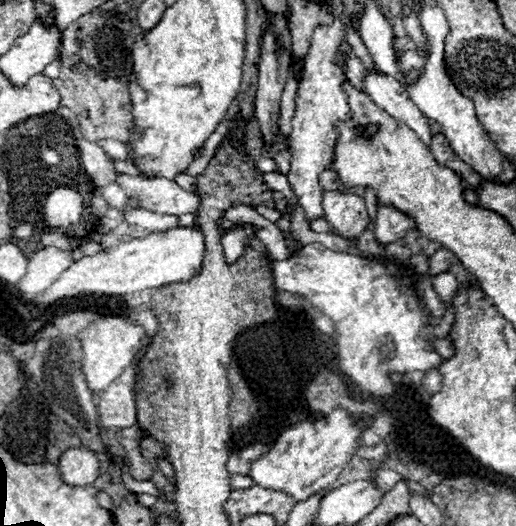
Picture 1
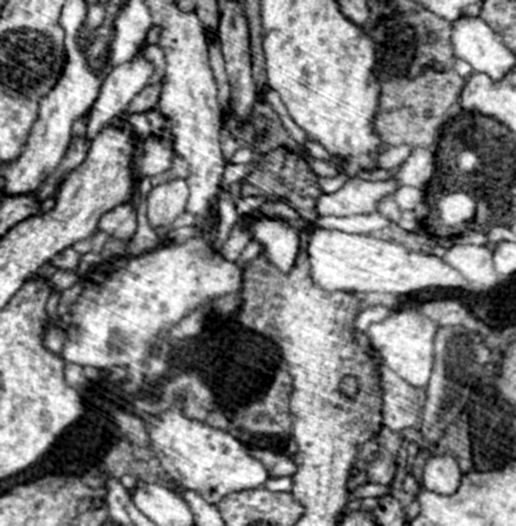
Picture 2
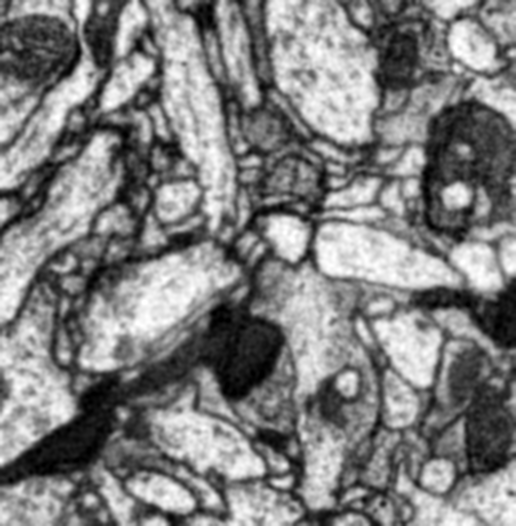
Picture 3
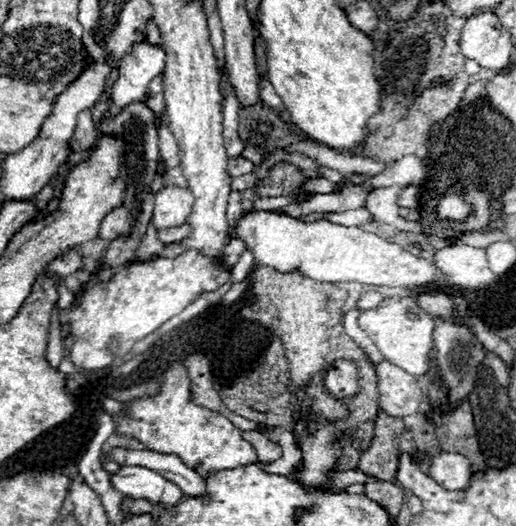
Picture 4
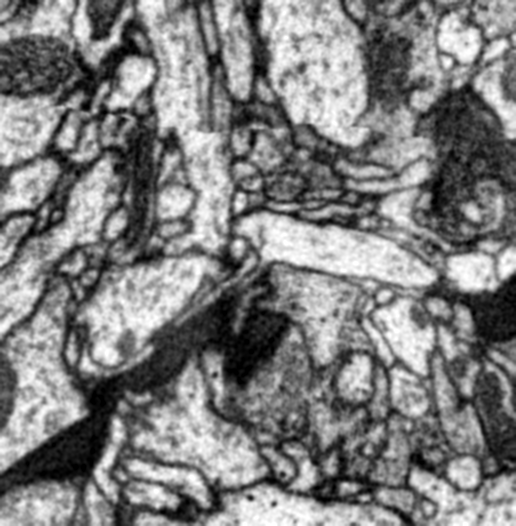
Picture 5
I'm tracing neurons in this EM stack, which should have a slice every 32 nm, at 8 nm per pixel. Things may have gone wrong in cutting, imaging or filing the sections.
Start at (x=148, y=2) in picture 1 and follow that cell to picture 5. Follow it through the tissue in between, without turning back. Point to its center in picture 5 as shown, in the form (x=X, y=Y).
(x=356, y=5)

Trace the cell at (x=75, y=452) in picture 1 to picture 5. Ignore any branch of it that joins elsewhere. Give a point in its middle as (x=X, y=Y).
(x=466, y=472)

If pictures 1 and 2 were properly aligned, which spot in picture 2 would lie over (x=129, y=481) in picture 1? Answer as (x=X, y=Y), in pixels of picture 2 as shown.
(x=391, y=485)

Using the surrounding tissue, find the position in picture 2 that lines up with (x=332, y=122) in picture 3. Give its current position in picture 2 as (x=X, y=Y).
(x=323, y=119)

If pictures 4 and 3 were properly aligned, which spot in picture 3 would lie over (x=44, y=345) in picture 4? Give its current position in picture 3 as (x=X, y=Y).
(x=50, y=346)

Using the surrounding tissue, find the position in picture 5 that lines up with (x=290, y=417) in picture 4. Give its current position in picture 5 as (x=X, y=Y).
(x=307, y=424)

